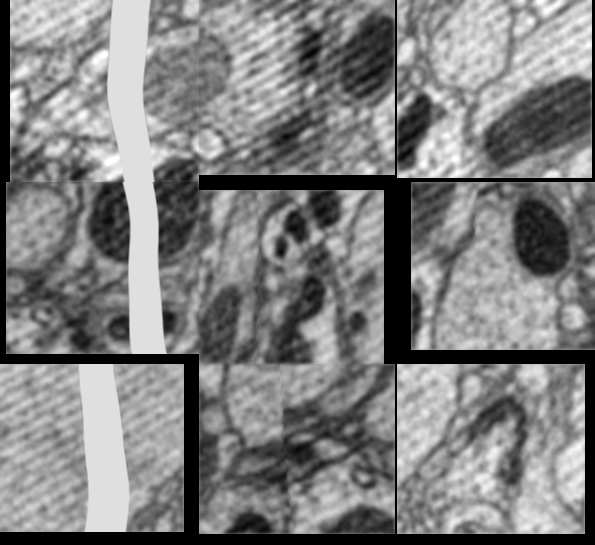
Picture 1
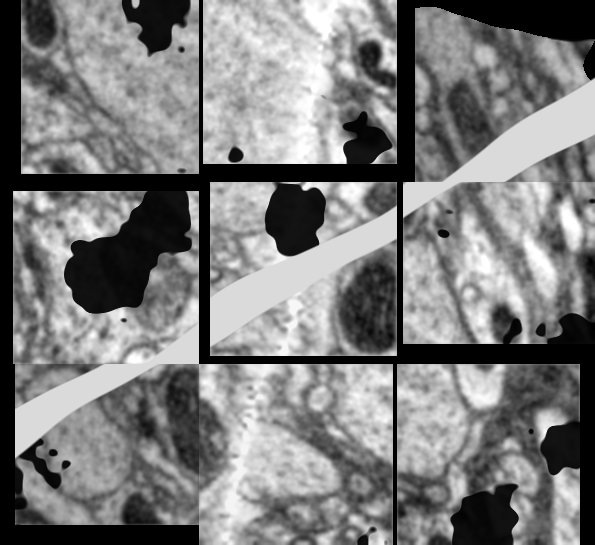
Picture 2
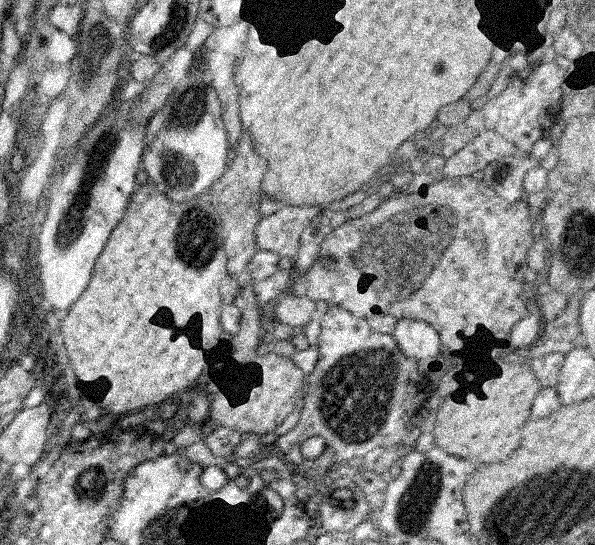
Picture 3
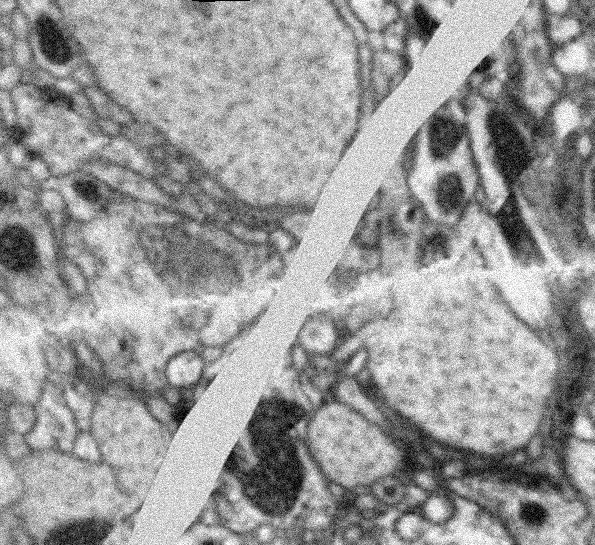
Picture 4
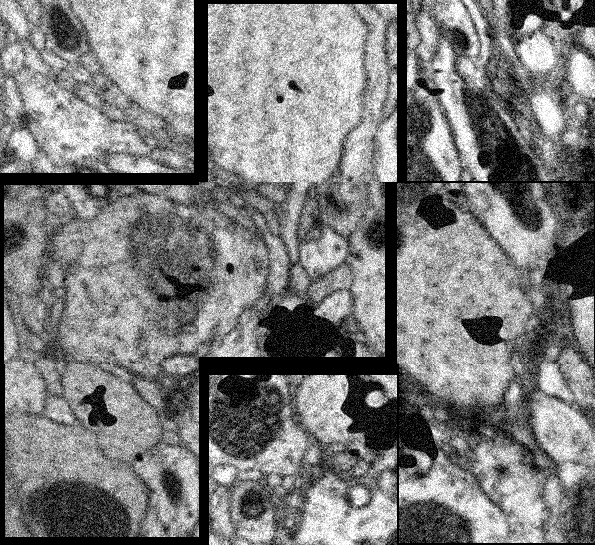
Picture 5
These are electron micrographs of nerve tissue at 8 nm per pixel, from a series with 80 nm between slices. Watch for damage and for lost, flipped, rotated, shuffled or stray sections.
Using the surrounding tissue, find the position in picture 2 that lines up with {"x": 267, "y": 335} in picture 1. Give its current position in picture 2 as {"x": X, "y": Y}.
{"x": 425, "y": 168}

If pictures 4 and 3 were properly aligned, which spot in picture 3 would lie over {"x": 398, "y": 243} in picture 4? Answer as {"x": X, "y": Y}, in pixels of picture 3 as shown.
{"x": 240, "y": 220}

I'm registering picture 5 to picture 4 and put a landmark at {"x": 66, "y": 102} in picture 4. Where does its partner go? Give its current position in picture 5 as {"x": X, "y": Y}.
{"x": 67, "y": 84}

